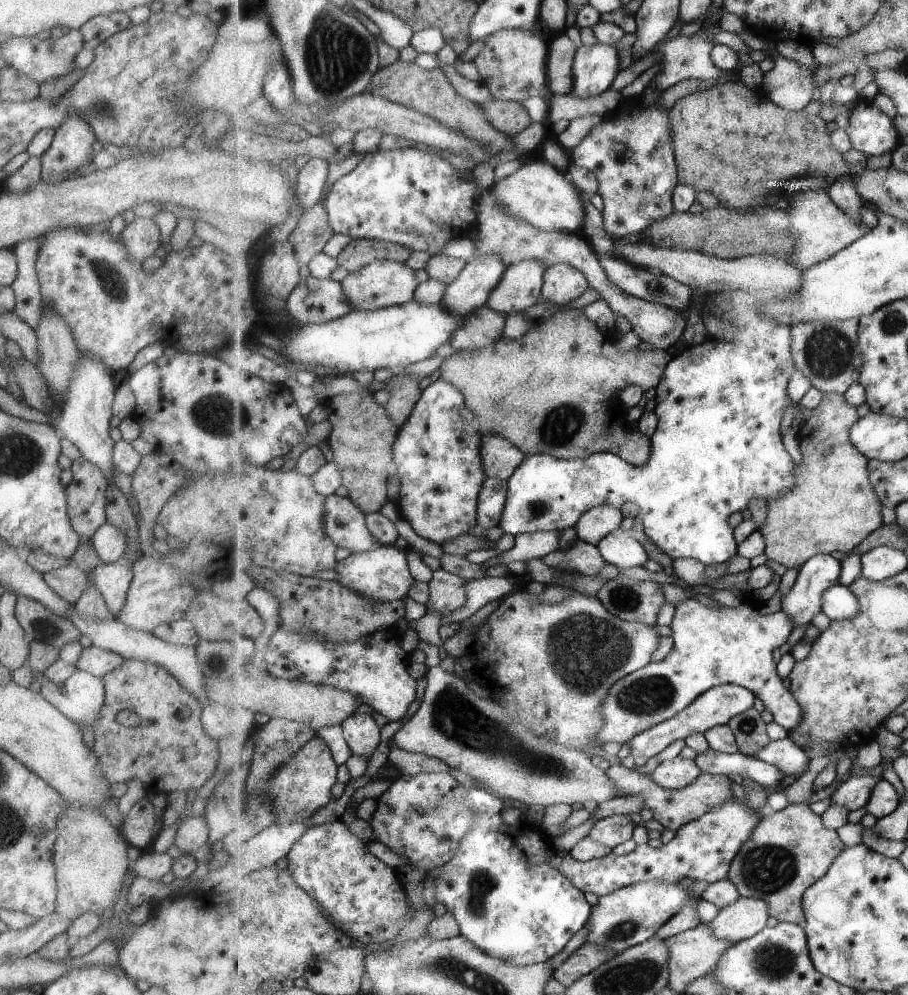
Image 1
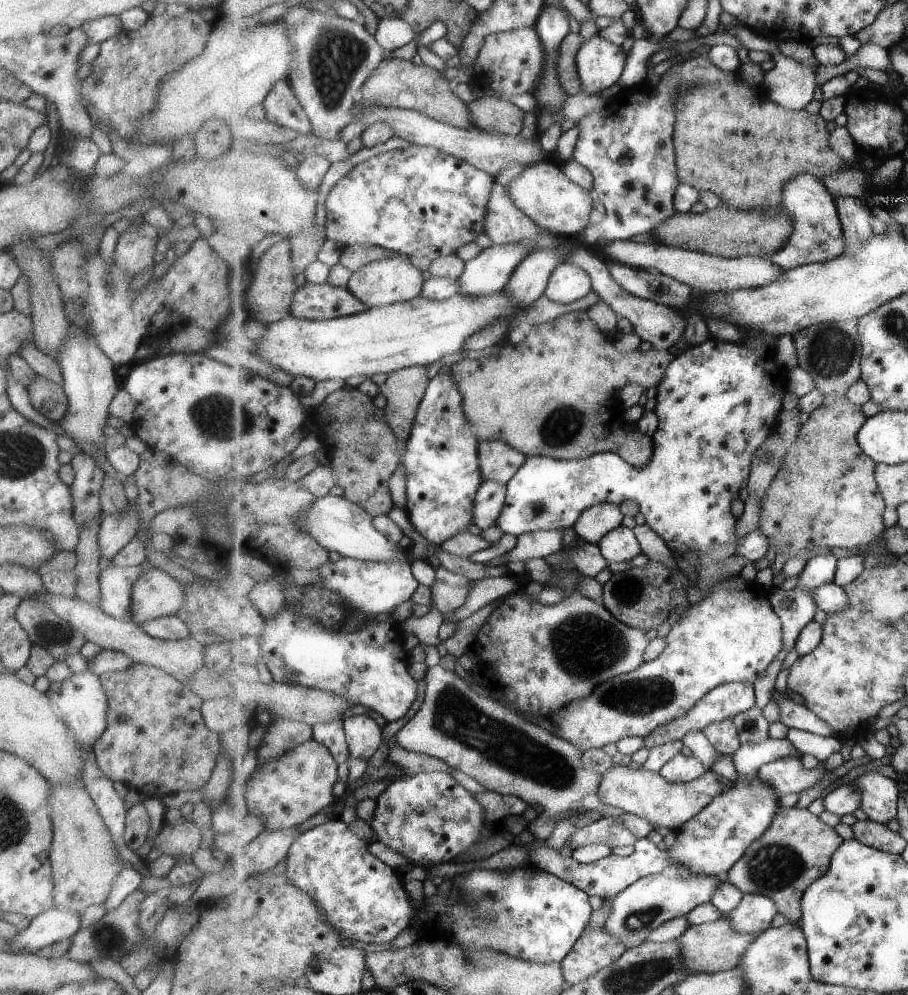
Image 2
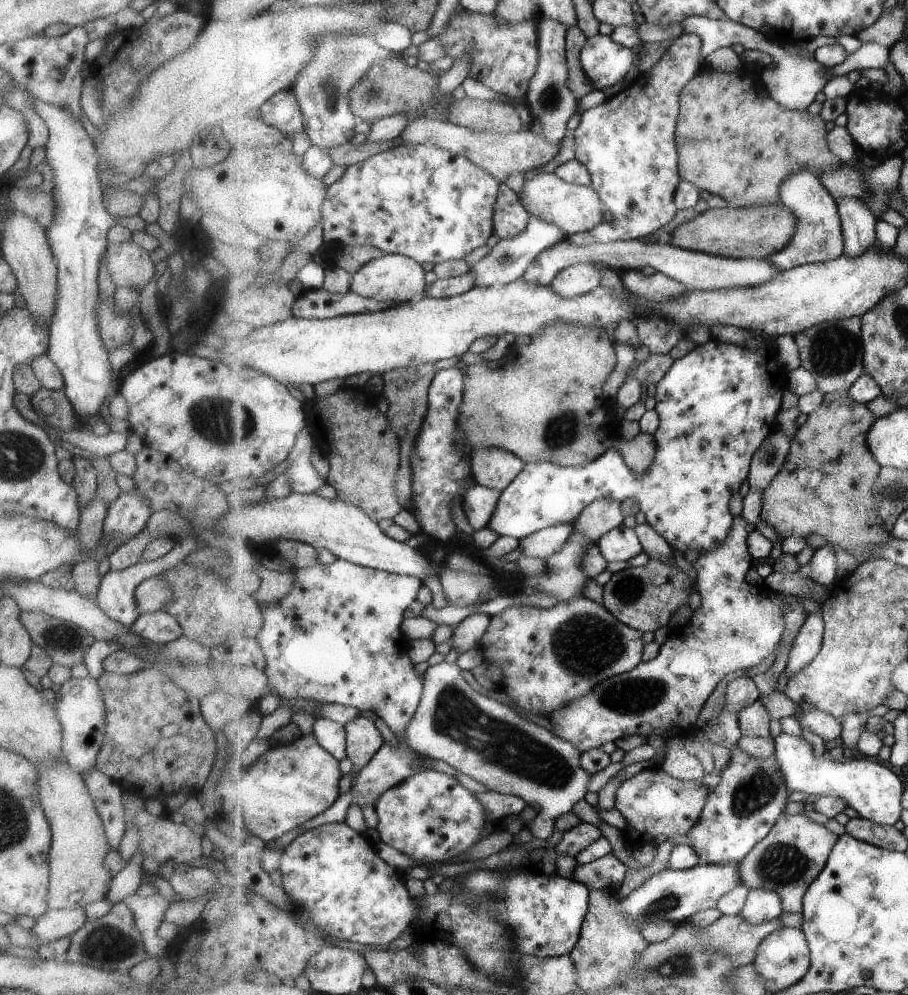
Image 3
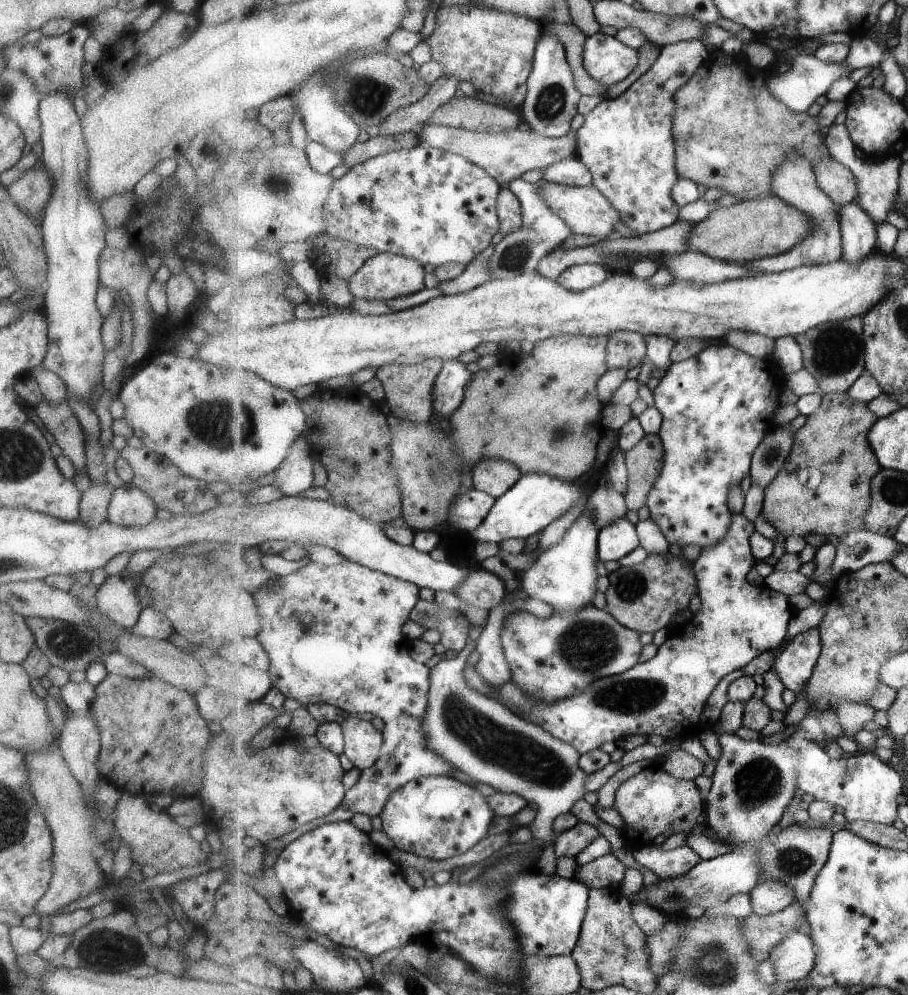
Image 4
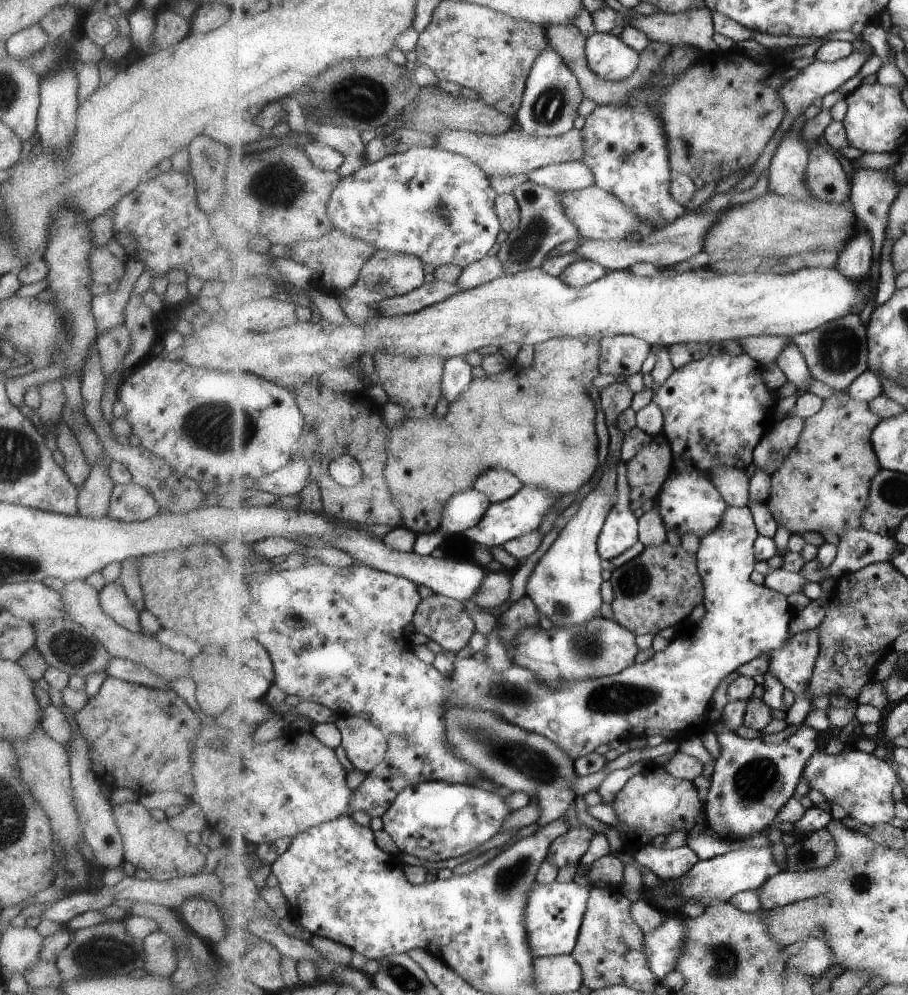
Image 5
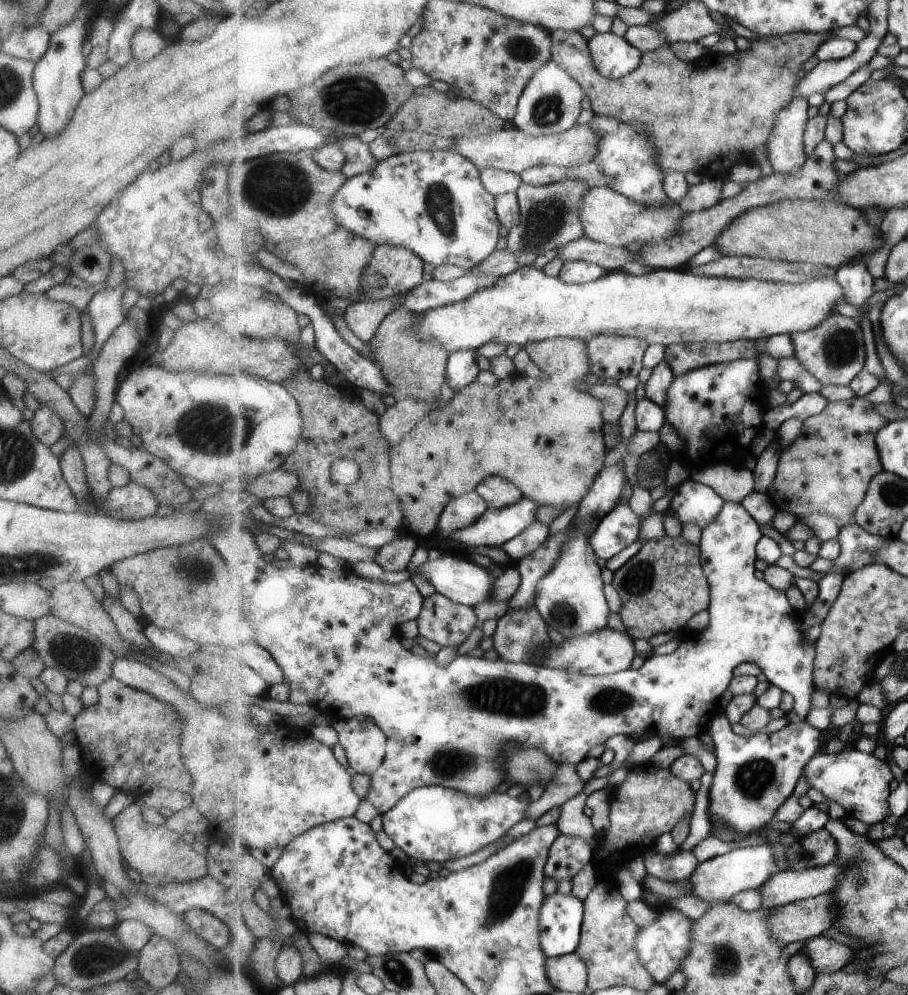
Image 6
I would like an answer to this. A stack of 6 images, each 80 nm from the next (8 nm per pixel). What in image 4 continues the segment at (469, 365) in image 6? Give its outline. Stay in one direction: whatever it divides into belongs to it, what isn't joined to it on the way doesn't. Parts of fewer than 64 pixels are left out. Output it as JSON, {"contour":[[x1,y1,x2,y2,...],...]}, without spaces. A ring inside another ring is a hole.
{"contour":[[454,360,446,362,432,392,435,416,450,418,464,401,465,387,472,378,472,373,463,363]]}

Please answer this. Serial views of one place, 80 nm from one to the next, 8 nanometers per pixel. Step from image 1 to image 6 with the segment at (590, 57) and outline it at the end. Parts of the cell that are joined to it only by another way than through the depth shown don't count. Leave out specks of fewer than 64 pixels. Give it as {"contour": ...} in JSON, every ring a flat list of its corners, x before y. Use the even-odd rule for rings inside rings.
{"contour":[[613,31,597,33,590,40,597,68,607,78,618,79,632,73,642,61,642,50]]}

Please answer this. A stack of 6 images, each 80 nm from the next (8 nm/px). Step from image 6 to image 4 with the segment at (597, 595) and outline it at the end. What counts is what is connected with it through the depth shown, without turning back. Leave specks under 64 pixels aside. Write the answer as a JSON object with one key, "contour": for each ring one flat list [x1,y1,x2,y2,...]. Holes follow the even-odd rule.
{"contour":[[592,511,583,512,572,524,563,540,538,556,537,561,522,574,521,587,529,596,551,604,555,613,574,613,577,609,593,605,598,590,597,560,600,528]]}

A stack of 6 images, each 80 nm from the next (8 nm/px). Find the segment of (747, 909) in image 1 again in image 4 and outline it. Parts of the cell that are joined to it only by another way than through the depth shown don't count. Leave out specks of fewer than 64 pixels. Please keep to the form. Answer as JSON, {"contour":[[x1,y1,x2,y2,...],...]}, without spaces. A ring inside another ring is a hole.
{"contour":[[777,880,761,882,750,893,753,913,762,917,785,910,794,902,793,889]]}

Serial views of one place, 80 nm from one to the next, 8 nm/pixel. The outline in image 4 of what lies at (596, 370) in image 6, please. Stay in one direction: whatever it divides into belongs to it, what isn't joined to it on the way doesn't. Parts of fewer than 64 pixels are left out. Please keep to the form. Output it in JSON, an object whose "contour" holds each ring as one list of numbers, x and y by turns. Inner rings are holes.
{"contour":[[622,330,609,336,608,367,611,369,624,367,635,368,643,356,648,354,648,342,638,332]]}

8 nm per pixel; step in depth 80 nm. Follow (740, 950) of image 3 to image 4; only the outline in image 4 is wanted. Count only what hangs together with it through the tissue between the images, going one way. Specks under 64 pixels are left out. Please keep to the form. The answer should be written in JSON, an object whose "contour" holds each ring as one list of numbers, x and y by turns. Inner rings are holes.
{"contour":[[795,902,785,910,759,916,755,913,744,917,744,929,742,935,750,943,752,957,756,961,764,960,766,953,789,933,796,931,797,922,804,915,806,919,806,906,798,906]]}

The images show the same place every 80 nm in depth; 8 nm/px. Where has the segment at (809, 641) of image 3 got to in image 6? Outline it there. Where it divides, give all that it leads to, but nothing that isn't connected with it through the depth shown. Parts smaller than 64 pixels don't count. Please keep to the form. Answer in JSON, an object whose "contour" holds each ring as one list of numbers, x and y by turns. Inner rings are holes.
{"contour":[[726,502,721,512,717,515,715,521,710,525,707,525,701,530,700,547,702,550,702,563,704,566,705,576,707,576,707,582,710,582,711,590,708,613,708,623,699,632,693,635,683,634,681,635,681,641,679,646,666,655,655,655,647,658,643,663,643,666,638,669,627,669,626,671,619,671,608,675,580,675,579,673,570,673,563,669,547,669,541,665,529,664,529,663,508,663,507,661,497,658,494,661,487,660,482,657,471,657,468,655,459,655,455,657,448,665,440,665,436,660,436,655,430,658,421,658,413,654,413,650,409,649,409,646,405,646,405,637,397,631,398,626,406,621,414,620,418,617,420,610,422,609,424,598,417,591,417,585,411,578,406,579,399,583,381,582,381,580,371,580,371,578,361,578,357,576,349,567,338,570,329,570,329,568,323,568,319,565,309,565,305,568,287,567,285,569,273,568,271,564,265,560,265,554,258,547,257,533,250,529,248,525,243,524,241,520,240,525,235,524,235,520,229,520,229,518,214,518,214,531,205,536,205,540,209,541,215,550,222,556,226,567,228,568,229,576,231,572,235,572,235,580,245,580,245,588,247,592,247,601,250,602,250,606,253,606,253,610,249,612,247,616,250,618,250,624,254,626,255,642,266,648,281,666,284,672,286,682,292,687,300,687,306,694,308,703,310,703,318,712,328,716,331,721,339,720,340,718,348,718,362,714,367,716,370,720,377,723,388,734,388,753,385,755,383,764,377,769,375,774,372,774,372,783,370,786,370,793,368,798,363,798,363,801,369,801,373,806,377,807,377,810,381,815,384,815,388,810,391,810,393,806,397,804,406,794,409,794,414,788,422,786,444,786,445,788,465,791,470,795,486,795,492,790,495,790,495,786,505,782,504,771,500,766,500,763,496,762,496,758,502,755,502,750,506,749,507,745,511,743,527,743,528,745,541,745,544,746,546,753,558,764,563,763,575,763,581,762,583,758,587,757,590,750,603,742,607,742,611,736,615,734,621,734,621,736,631,737,631,734,635,732,641,732,643,730,648,736,654,736,655,732,669,732,671,737,675,739,686,739,687,736,698,736,699,732,703,732,703,728,709,728,713,718,718,713,717,706,719,706,719,698,723,696,723,692,729,688,733,676,733,670,735,666,739,666,741,662,754,662,761,668,762,672,766,675,767,680,778,687,781,687,784,691,790,693,794,700,797,700,797,706,795,706,795,712,799,716,788,716,789,722,805,721,808,716,801,716,801,714,809,714,813,708,811,704,811,694,816,691,816,684,814,681,814,662,816,660,816,641,815,643,807,642,805,640,805,634,802,630,799,630,797,623,801,620,801,616,793,609,789,598,785,591,773,588,766,580,759,580,755,576,755,562,758,561,758,554,756,551,757,543,761,540,761,528,759,523,749,514,749,511,743,504]]}

